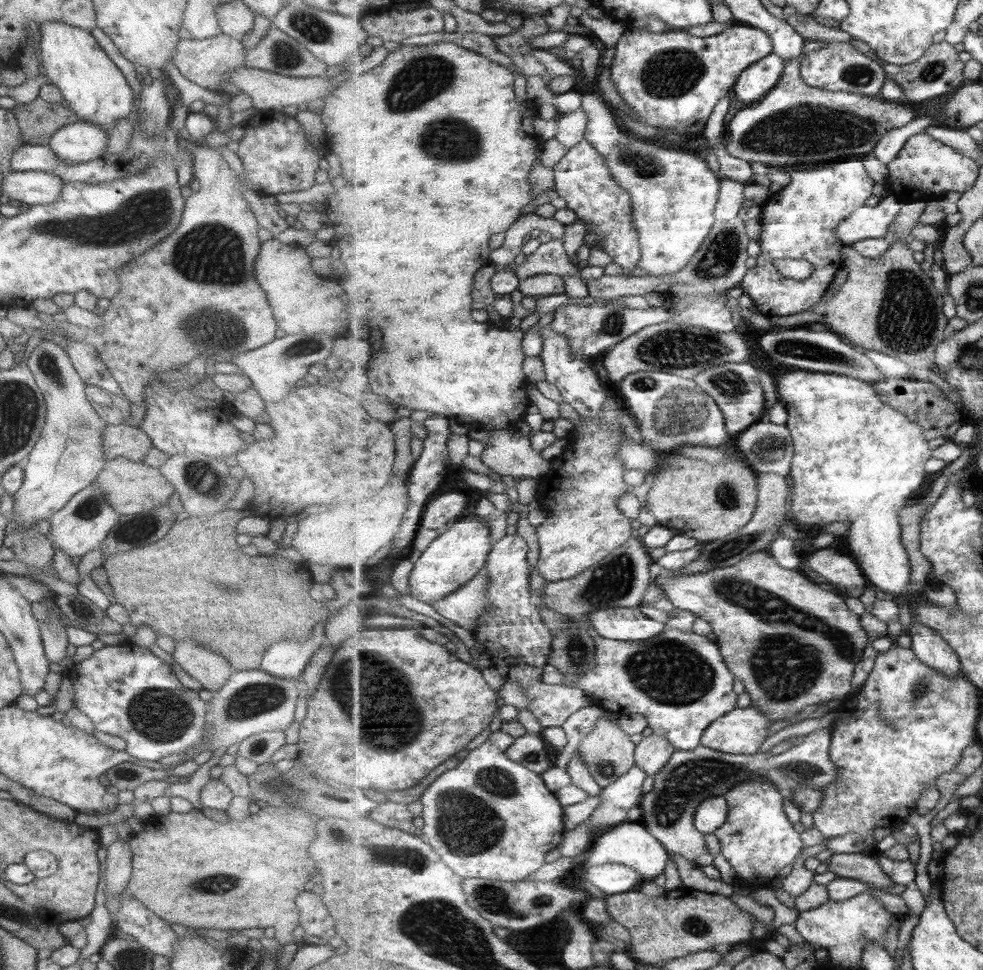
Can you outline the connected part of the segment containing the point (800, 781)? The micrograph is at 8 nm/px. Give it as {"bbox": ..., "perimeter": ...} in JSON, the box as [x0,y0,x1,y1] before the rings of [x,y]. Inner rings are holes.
{"bbox":[640,727,837,863],"perimeter":[[[825,727],[805,735],[802,743],[776,755],[769,752],[731,754],[702,744],[688,751],[676,749],[670,762],[654,776],[653,792],[644,793],[640,808],[645,816],[641,816],[640,821],[670,854],[678,854],[693,863],[697,856],[708,853],[703,833],[695,824],[697,811],[706,800],[714,796],[724,797],[730,790],[760,776],[771,780],[785,797],[804,786],[826,787],[837,778],[830,757],[831,743],[832,731]]]}

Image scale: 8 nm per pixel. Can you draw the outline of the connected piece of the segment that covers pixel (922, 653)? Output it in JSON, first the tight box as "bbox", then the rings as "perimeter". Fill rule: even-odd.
{"bbox":[909,622,963,677],"perimeter":[[[913,622],[909,636],[912,638],[910,647],[924,663],[950,677],[963,673],[959,655],[933,628],[923,626],[921,622]]]}

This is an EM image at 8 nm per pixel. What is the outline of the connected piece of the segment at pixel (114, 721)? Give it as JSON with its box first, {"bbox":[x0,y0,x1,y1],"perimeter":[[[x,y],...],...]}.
{"bbox":[65,641,208,766],"perimeter":[[[128,641],[115,646],[105,645],[85,660],[74,663],[65,673],[74,688],[74,707],[89,718],[95,730],[122,738],[126,744],[124,751],[133,761],[157,766],[158,760],[185,752],[189,746],[198,744],[204,734],[208,703],[199,698],[197,690],[183,687],[171,667],[153,655],[149,648]]]}

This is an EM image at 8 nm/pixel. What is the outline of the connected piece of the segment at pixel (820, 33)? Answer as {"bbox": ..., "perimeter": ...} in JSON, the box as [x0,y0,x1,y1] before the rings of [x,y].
{"bbox":[785,12,854,43],"perimeter":[[[797,12],[796,15],[788,15],[785,19],[799,34],[802,34],[805,39],[817,39],[825,41],[826,43],[850,43],[851,40],[854,39],[854,37],[841,28],[837,29],[819,24],[812,15],[804,15]]]}

